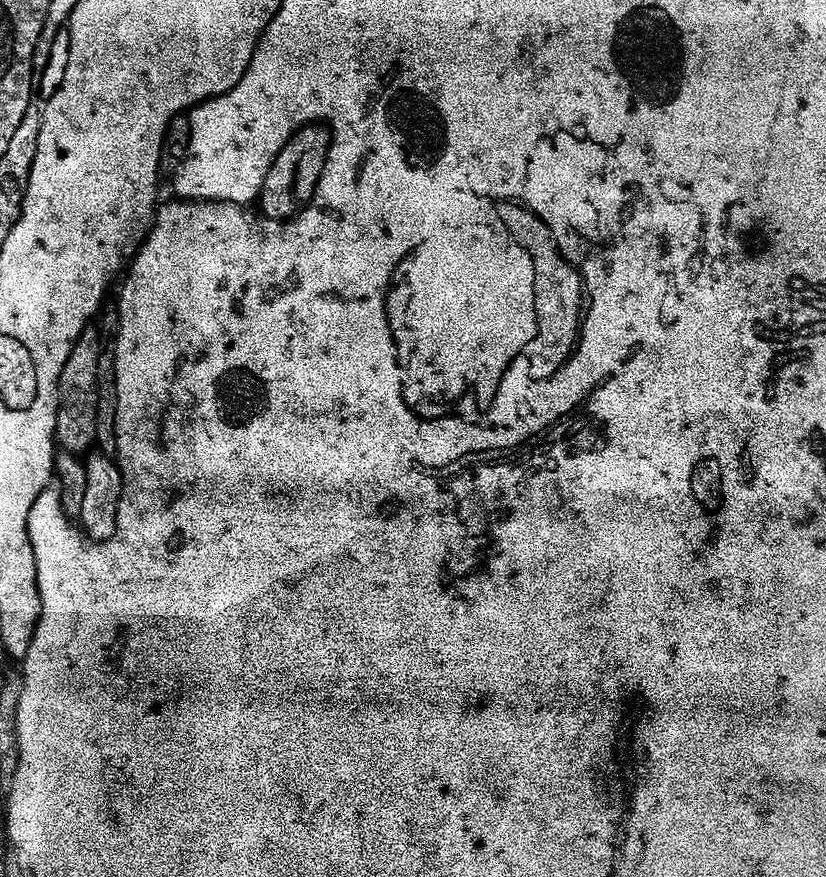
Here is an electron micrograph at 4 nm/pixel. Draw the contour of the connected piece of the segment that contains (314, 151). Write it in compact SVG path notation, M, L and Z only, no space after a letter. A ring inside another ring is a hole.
M320 122L305 124L290 138L290 142L270 166L270 174L266 174L264 189L260 191L258 208L267 219L286 222L310 203L316 194L316 187L324 179L333 139L333 133Z

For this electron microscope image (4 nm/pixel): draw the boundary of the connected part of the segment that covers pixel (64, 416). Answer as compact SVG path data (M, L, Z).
M92 326L85 328L70 358L66 358L66 366L62 366L60 405L56 411L56 443L65 452L84 454L97 443L98 362L102 345L100 345L100 336L94 329L95 327Z

